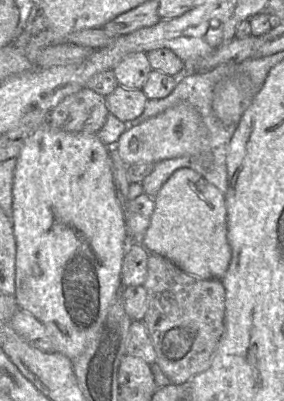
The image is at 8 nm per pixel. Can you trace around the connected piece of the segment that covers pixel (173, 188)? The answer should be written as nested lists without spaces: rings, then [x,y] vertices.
[[[180,168],[170,176],[153,199],[155,208],[150,224],[139,243],[148,252],[170,260],[193,277],[221,280],[229,267],[232,255],[227,239],[226,200],[221,191],[208,183],[199,173],[188,168]]]

